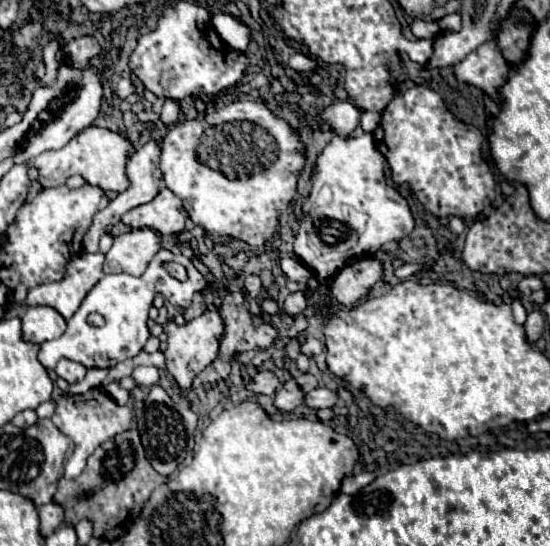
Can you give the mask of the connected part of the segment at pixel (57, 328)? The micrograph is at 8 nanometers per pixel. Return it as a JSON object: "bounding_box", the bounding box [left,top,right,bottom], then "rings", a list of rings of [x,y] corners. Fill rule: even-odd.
{"bounding_box":[22,305,66,343],"rings":[[[48,305],[28,307],[22,317],[22,333],[26,341],[44,343],[60,337],[66,331],[66,319]]]}

